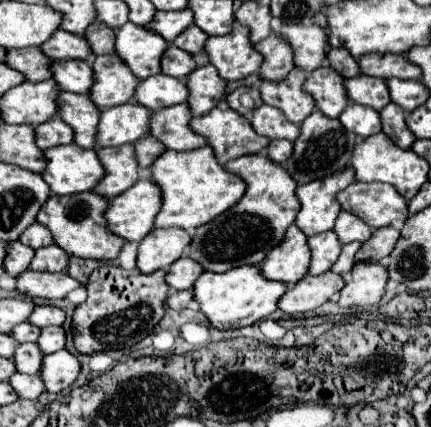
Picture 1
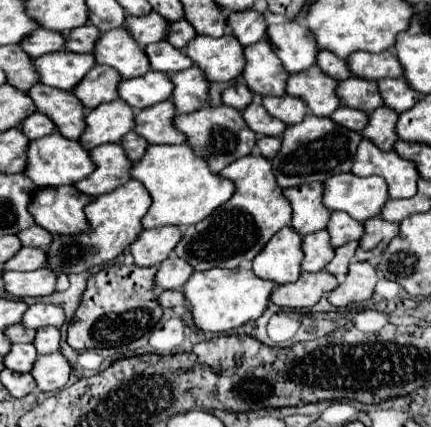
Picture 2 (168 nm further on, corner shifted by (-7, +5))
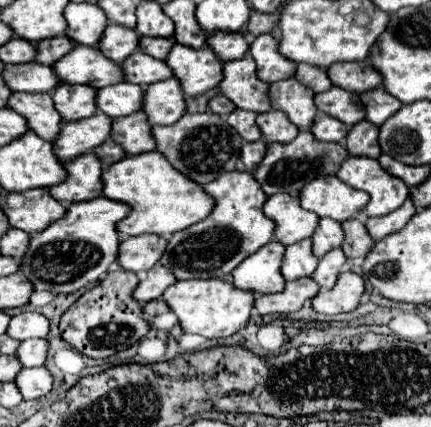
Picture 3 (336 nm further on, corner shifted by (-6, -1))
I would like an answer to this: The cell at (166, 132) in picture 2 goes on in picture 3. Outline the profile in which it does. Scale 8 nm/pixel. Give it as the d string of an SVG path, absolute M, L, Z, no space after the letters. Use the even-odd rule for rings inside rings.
M143 112L115 118L111 122L111 140L115 140L127 154L155 150L155 140L151 140L151 126L147 124L147 116L143 116Z

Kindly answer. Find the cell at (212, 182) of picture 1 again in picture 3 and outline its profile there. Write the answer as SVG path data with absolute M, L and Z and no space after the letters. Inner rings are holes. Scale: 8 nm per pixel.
M143 152L137 156L125 156L123 160L111 164L101 174L103 180L103 196L125 202L131 206L131 212L119 220L117 232L119 238L139 236L139 234L157 234L171 236L171 232L183 230L207 216L211 208L211 198L203 192L199 184L187 180L181 172L175 172L167 158L159 156L159 152Z

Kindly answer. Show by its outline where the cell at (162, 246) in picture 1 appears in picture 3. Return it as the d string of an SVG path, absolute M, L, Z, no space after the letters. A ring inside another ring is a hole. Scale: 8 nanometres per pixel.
M155 234L131 236L131 238L121 240L117 260L121 268L129 272L149 270L159 262L159 256L163 254L165 246L167 246L167 240Z

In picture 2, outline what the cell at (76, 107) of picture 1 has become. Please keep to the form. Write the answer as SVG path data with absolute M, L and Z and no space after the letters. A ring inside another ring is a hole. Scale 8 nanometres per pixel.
M36 84L28 90L28 94L36 102L38 110L42 114L48 114L56 122L60 134L72 140L80 140L80 136L86 130L86 122L84 122L86 108L76 98L74 92L58 90L46 84Z

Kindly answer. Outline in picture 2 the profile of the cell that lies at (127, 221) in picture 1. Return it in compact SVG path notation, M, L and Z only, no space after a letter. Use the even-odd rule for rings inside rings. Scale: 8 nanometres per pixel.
M132 180L116 192L108 192L104 196L98 196L92 204L86 206L86 218L92 226L92 234L82 234L82 236L54 236L54 242L48 246L48 266L54 272L84 272L90 270L92 266L106 264L114 260L118 254L122 254L124 246L132 244L138 234L144 230L142 218L148 212L152 204L152 198L148 190L142 186L142 182Z

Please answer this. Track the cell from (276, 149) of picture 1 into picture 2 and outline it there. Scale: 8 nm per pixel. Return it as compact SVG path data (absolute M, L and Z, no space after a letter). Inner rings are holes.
M266 136L266 138L260 138L260 140L258 140L258 150L260 150L260 154L262 154L264 158L268 158L268 160L272 160L272 158L280 152L280 146L282 146L282 140L280 140L280 138L270 138L270 136Z

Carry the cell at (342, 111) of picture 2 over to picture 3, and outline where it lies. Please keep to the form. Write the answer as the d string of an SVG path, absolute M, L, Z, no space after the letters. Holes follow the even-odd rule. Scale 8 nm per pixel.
M319 116L311 126L311 134L315 134L315 138L321 142L341 142L347 132L349 128L339 124L339 120L331 120L331 116Z

